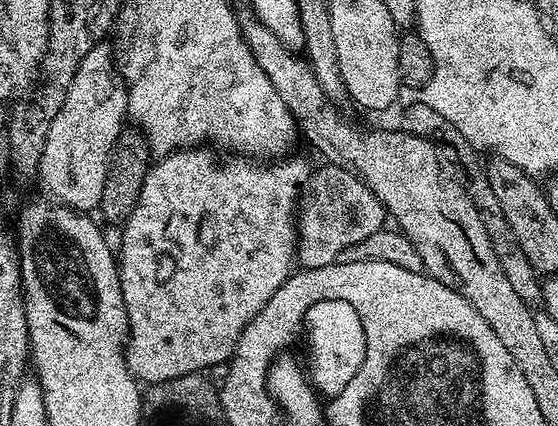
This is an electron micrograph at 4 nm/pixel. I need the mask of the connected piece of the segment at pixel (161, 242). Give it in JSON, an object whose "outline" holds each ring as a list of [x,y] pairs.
{"outline":[[[191,148],[176,150],[173,154],[159,157],[149,167],[144,176],[143,187],[136,202],[135,210],[121,227],[123,232],[122,247],[116,251],[118,275],[120,276],[120,292],[124,296],[124,308],[130,325],[130,335],[126,338],[126,363],[142,384],[153,384],[206,372],[209,366],[229,363],[242,342],[244,328],[272,300],[272,292],[280,288],[290,279],[296,266],[296,251],[298,249],[298,227],[296,225],[296,207],[300,197],[300,188],[306,185],[312,173],[302,158],[286,156],[281,160],[255,160],[245,156],[219,156],[210,148]]]}

